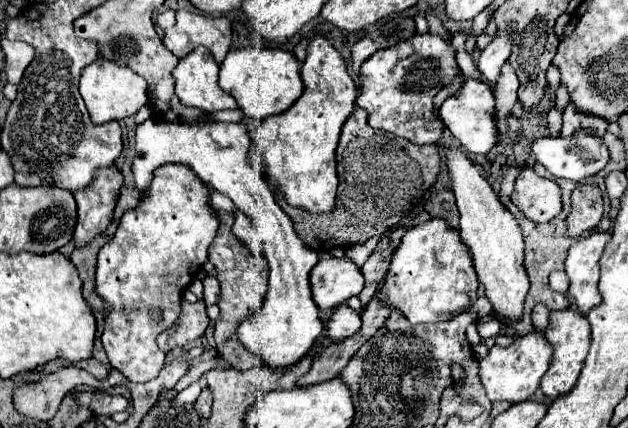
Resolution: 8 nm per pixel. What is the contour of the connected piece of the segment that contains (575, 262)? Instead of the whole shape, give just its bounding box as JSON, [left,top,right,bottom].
[565,232,609,314]

